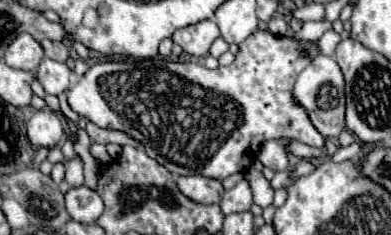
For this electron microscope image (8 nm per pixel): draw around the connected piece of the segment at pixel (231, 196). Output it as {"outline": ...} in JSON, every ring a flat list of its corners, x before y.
{"outline":[[243,178,235,188,227,190,223,200,221,200,221,208,223,214,231,214,231,212,245,212,249,210,253,204,253,192,249,182]]}

